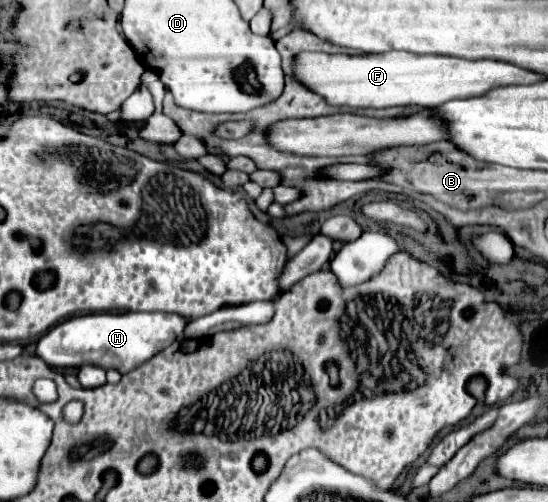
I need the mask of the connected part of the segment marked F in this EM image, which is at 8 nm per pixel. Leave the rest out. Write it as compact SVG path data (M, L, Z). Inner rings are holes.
M396 50L386 54L302 52L302 56L294 60L294 76L298 76L300 84L306 84L306 88L322 96L330 106L348 108L390 108L408 104L436 108L452 98L472 98L496 86L522 84L522 70L526 68L502 60L464 60Z

